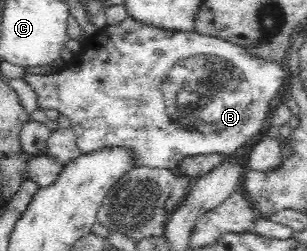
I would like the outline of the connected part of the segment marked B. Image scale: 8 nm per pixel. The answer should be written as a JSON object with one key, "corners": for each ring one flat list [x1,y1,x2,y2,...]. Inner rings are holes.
{"corners":[[128,16,117,25,106,25,92,37,86,37,86,52,82,56,82,63,58,70,49,76,42,74,25,74,23,80,34,90,37,98,37,108,40,110,58,110,62,116,70,120,71,129,75,134,75,141,83,154,96,152,104,148,127,148,133,154,133,166,148,168,171,169,178,165,182,158,196,157,205,154,220,153,230,155,246,144,252,136,256,136,262,130,264,118,270,112,270,103,278,95,285,80,286,66,282,62,270,62,257,56,248,54,244,48,232,44,222,38,210,38,200,36,196,31,164,30,154,25,140,23]]}

